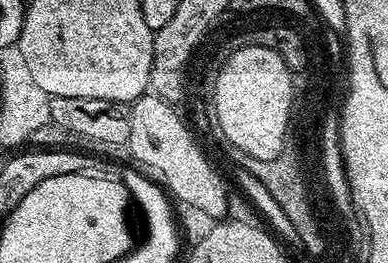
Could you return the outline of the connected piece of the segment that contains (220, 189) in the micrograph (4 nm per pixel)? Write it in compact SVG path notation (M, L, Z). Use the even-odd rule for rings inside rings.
M154 93L143 95L130 104L126 150L129 155L131 151L132 157L136 159L134 162L141 163L139 165L142 168L157 177L158 182L176 200L179 198L181 202L196 207L201 214L208 215L211 221L222 220L228 214L227 187L175 110L172 104Z

